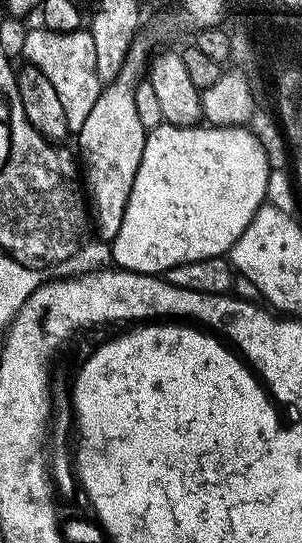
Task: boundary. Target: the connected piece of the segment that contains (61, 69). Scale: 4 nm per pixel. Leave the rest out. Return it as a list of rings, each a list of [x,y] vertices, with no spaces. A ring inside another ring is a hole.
[[[44,26],[36,27],[26,31],[21,56],[41,70],[51,86],[55,86],[55,94],[59,94],[63,106],[63,118],[67,120],[70,133],[77,134],[103,87],[103,81],[95,70],[95,38],[88,30],[52,32]]]

